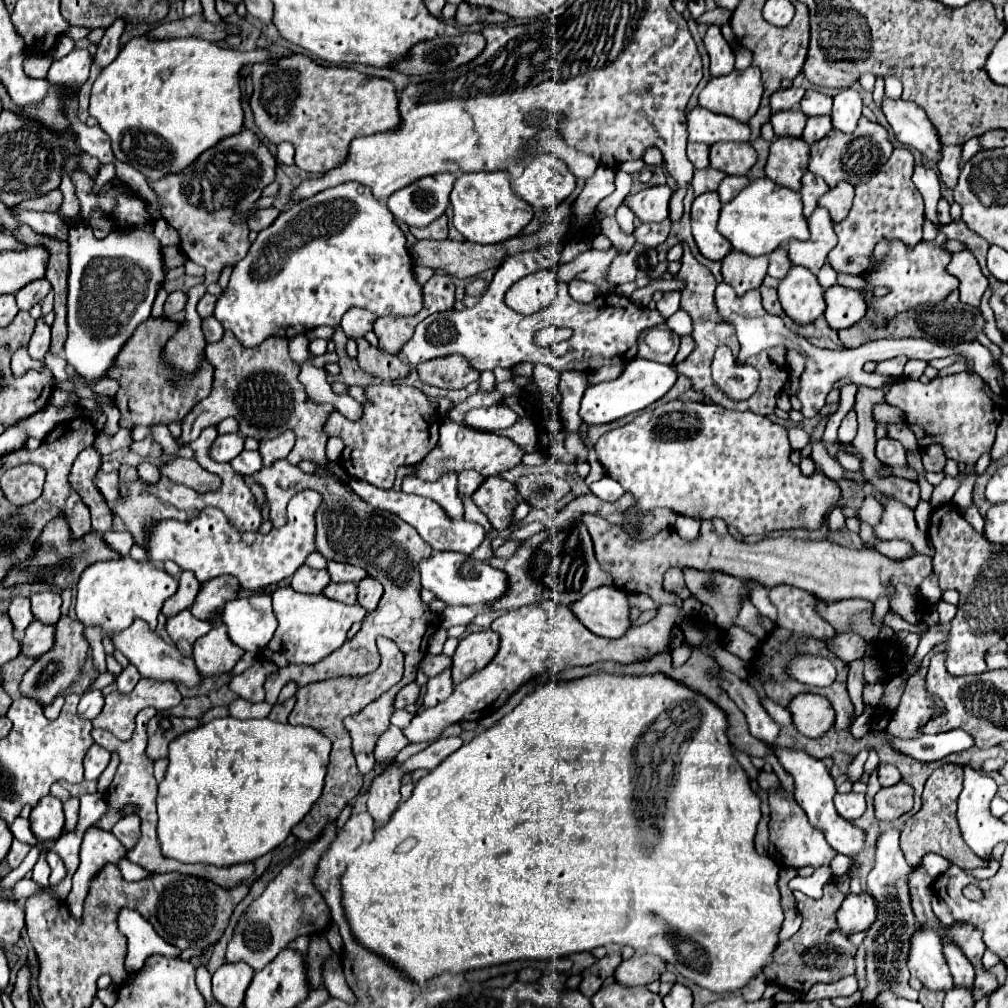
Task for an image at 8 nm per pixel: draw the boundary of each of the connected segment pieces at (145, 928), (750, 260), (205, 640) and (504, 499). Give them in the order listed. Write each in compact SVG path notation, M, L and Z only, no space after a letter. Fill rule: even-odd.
M122 909L118 915L118 925L120 931L128 937L128 955L124 961L126 973L136 973L144 965L144 961L154 953L164 957L178 957L180 953L180 949L164 943L164 939L138 911Z
M730 251L722 259L724 283L732 285L738 295L758 289L762 285L762 279L766 277L766 269L768 269L768 257L764 255L752 257L740 251Z
M218 625L218 627L210 629L208 635L196 639L192 659L194 659L200 675L212 677L212 675L230 673L234 669L234 665L242 659L242 655L244 655L244 651L240 651L240 647L236 647L228 639L226 627Z
M492 477L486 479L472 495L472 501L480 507L480 511L488 517L494 531L502 531L510 525L510 517L518 505L516 487L502 479Z

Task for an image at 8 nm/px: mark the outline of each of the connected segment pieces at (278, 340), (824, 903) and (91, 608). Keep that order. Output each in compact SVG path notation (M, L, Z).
M226 331L222 341L208 343L208 361L214 367L214 385L210 397L194 406L181 421L181 440L190 443L198 439L202 429L210 425L218 425L226 417L236 417L242 437L254 437L256 441L274 439L284 431L294 431L295 445L287 460L298 465L304 459L310 459L318 465L324 465L326 459L326 441L324 423L336 407L328 407L328 403L314 403L304 395L304 385L298 381L300 365L294 363L288 355L288 339L284 337L268 337L264 343L256 347L244 347L232 331Z
M830 881L824 885L824 895L820 899L810 899L800 891L794 891L794 897L798 901L798 911L802 911L804 923L798 933L778 945L774 953L774 963L764 969L766 979L796 993L808 993L808 989L816 983L834 983L842 977L854 975L856 945L852 945L850 939L842 935L836 923L836 911L840 909L846 895L834 885L834 881Z
M122 557L86 567L76 587L76 613L84 625L100 625L106 633L118 633L140 617L154 631L162 603L178 589L178 577L168 575L154 561L134 561L132 557Z

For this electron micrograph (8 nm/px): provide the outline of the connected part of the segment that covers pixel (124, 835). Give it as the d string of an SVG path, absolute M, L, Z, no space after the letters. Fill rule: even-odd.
M124 817L122 821L118 821L112 827L112 833L116 835L116 839L126 847L132 849L140 837L140 819L138 817Z

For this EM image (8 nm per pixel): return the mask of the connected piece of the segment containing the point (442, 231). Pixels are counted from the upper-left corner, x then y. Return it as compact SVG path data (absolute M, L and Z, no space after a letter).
M440 215L436 221L432 221L428 227L424 229L416 229L410 227L410 233L416 239L444 240L448 238L448 218L446 215Z

